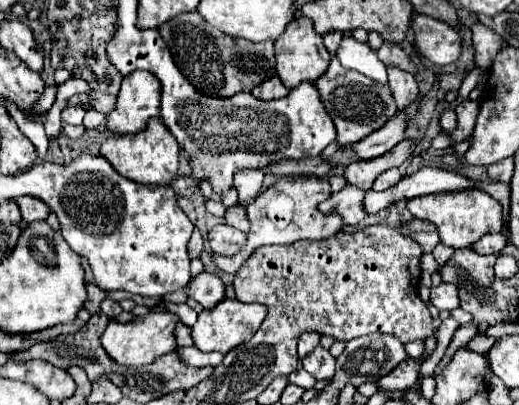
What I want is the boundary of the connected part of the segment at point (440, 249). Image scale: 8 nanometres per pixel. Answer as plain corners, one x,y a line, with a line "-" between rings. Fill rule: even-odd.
439,242
435,248
433,248
433,256
435,256
435,260
437,260
437,264
439,266
443,266
449,258
451,258
451,254
455,252
455,248
451,248
451,246
445,246
443,242

